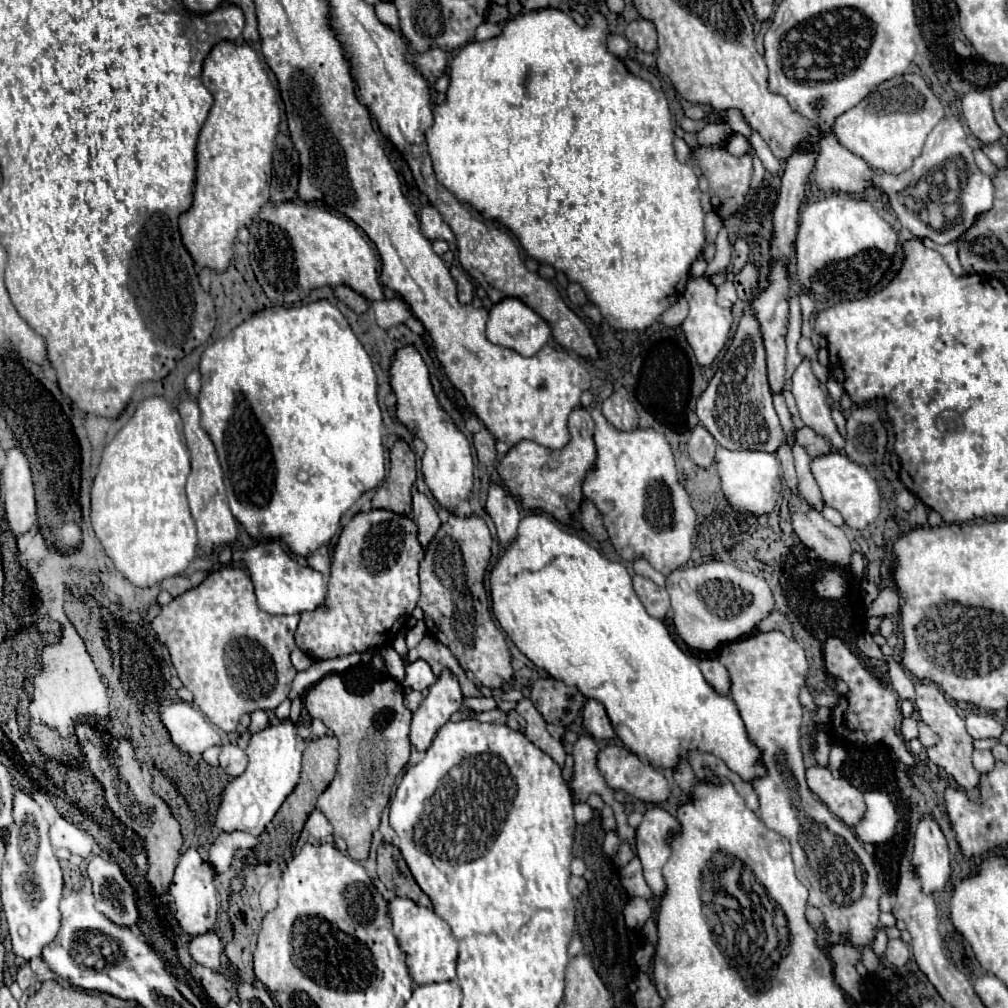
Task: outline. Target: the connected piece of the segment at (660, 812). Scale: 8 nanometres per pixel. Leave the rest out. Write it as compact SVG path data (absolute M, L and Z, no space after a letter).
M653 805L649 811L645 811L643 821L637 827L637 857L643 863L645 881L653 889L655 897L661 897L665 893L661 869L671 853L665 839L667 831L673 831L675 827L677 827L675 817L669 811L661 809L659 805Z

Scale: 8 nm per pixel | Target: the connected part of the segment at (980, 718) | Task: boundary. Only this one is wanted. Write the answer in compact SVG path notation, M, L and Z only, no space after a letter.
M969 713L965 717L967 731L973 739L989 739L995 737L999 739L1005 727L991 715L991 713Z

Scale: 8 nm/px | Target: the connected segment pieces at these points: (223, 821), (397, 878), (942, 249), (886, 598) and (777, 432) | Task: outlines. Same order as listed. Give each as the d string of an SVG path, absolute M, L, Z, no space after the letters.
M283 721L277 725L269 725L267 729L253 733L245 755L249 757L249 765L243 775L233 777L221 793L215 827L225 833L245 831L251 835L261 835L265 825L273 819L285 797L293 791L299 781L301 771L301 751L297 749L297 729L291 721Z
M381 843L377 847L377 875L399 897L409 897L417 905L431 907L429 897L415 883L409 867L407 867L407 863L399 857L399 849L395 845Z
M923 239L923 243L925 243L929 249L935 249L935 251L939 251L939 253L943 255L945 263L951 267L951 271L953 271L957 277L965 277L965 275L967 275L967 273L965 273L965 269L961 267L959 259L957 259L957 249L955 249L953 245L937 245L937 243L929 241L929 239Z
M885 587L881 593L879 593L879 597L867 607L867 615L871 617L871 615L881 615L881 617L885 617L885 615L895 615L897 611L899 611L899 601L901 601L901 597L899 597L899 591L897 589L893 589L893 587Z
M745 263L745 267L735 275L733 285L737 289L737 297L745 301L745 309L735 331L735 337L725 351L725 357L715 371L713 379L709 381L707 389L697 401L697 417L699 423L715 437L715 441L731 451L767 451L775 453L781 445L781 425L779 417L773 409L771 389L767 381L767 355L761 335L761 325L753 315L753 299L761 293L759 291L759 269L753 263Z

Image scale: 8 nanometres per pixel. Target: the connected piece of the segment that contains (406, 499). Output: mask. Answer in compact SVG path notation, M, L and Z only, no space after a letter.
M399 439L391 447L391 467L385 483L377 487L373 509L389 509L393 513L411 513L411 487L415 481L415 453Z

